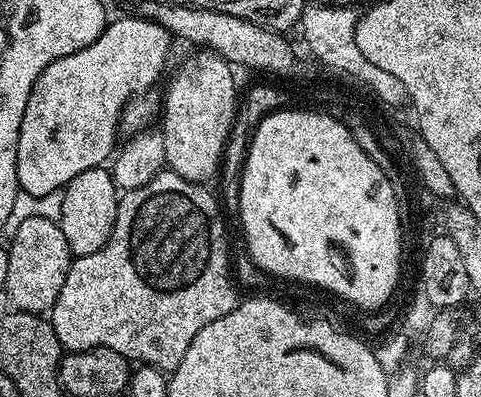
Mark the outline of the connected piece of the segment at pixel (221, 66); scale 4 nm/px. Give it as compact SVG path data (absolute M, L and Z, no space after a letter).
M199 49L179 68L166 90L166 102L160 106L160 131L164 140L166 166L175 170L189 182L209 183L209 178L219 173L223 165L226 140L233 127L234 116L238 110L240 90L234 87L234 74L231 63L219 54Z

